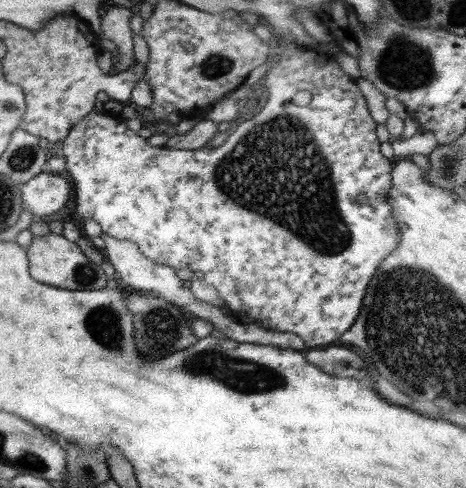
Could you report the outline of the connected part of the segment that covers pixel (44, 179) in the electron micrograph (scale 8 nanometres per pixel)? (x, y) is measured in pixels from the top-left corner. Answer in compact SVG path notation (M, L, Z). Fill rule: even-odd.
M44 171L21 184L23 211L46 217L60 211L70 198L70 182L64 175Z

